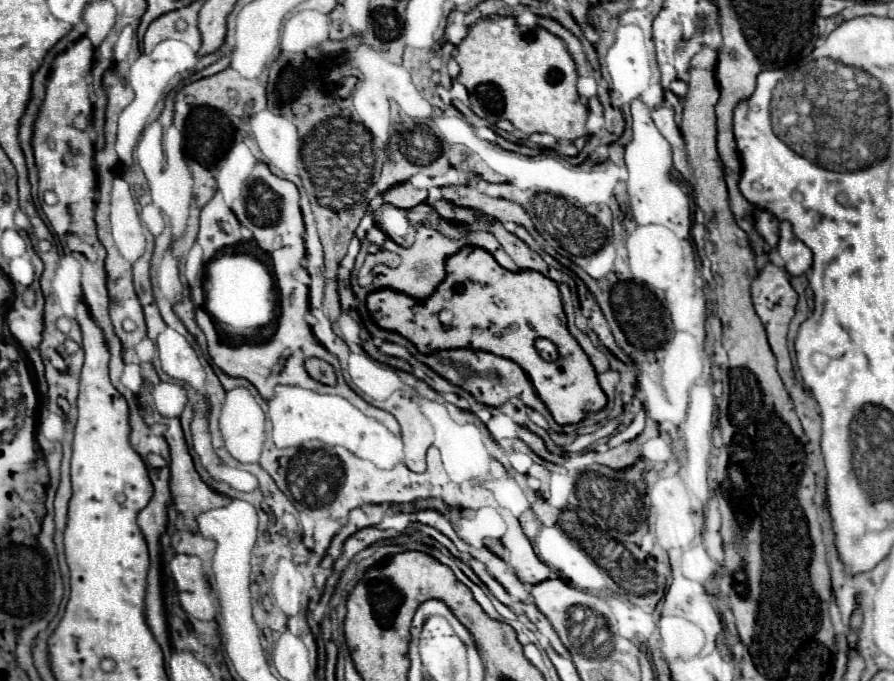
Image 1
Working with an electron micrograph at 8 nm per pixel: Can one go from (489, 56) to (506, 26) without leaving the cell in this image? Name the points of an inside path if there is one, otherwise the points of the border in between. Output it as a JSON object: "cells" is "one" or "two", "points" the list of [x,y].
{"cells":"one","points":[[500,42]]}

